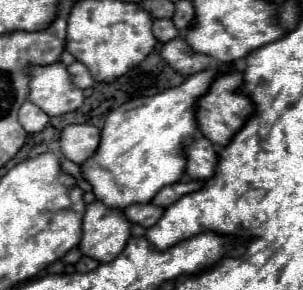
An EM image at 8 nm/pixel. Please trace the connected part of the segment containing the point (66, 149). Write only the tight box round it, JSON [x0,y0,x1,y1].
[60,124,100,164]

